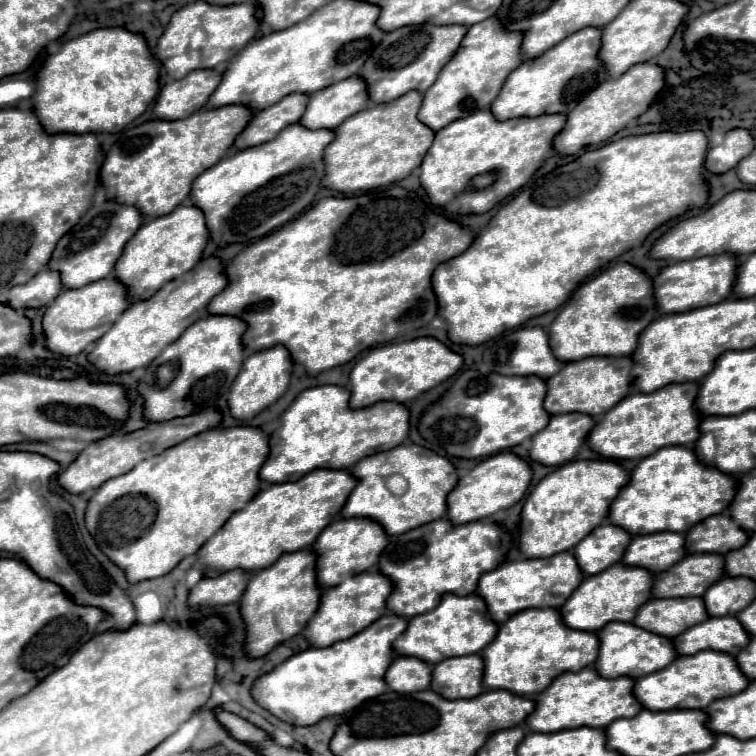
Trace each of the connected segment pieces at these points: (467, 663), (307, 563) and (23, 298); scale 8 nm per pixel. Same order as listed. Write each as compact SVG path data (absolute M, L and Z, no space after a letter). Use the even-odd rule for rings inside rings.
M481 654L447 658L433 666L431 688L441 696L453 696L453 700L457 696L473 698L483 692L483 674L485 660Z
M311 548L285 554L269 568L253 572L245 596L241 598L241 616L247 624L249 638L245 652L249 656L265 656L277 644L303 632L319 610L321 594L323 586L317 578L317 554Z
M45 268L37 276L33 276L33 280L29 280L27 284L11 288L9 298L5 302L17 310L39 308L51 304L61 290L63 290L61 274L53 272L51 268Z

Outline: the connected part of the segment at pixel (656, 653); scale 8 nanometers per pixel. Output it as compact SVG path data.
M631 622L607 624L597 634L601 640L601 646L599 646L599 658L595 662L595 670L605 678L619 678L619 676L641 678L641 676L647 676L649 672L657 672L657 670L669 666L677 658L677 650L673 648L671 638L653 634Z

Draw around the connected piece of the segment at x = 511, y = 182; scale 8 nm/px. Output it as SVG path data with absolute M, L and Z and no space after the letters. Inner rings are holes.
M477 110L461 120L455 120L453 124L441 128L441 132L435 134L435 140L421 164L421 184L427 190L431 202L435 206L445 208L453 214L483 214L489 212L493 206L501 204L507 196L515 194L521 186L529 182L529 178L545 164L547 154L553 152L553 136L561 132L565 126L565 114L545 114L535 118L509 118L509 120L497 120L493 112ZM481 174L493 174L493 182L487 188L477 188L475 178Z

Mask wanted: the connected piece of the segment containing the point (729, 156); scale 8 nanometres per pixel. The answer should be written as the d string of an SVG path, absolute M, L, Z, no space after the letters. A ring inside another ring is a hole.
M733 128L725 134L723 144L709 150L705 166L711 172L727 172L735 168L751 150L755 148L755 138L745 128Z

